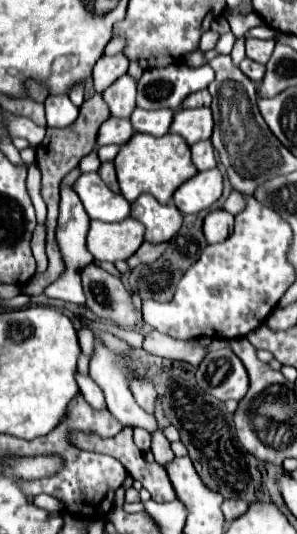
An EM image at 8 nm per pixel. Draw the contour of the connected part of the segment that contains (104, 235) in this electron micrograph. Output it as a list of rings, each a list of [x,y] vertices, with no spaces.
[[[132,217],[120,223],[90,221],[88,251],[98,261],[126,261],[144,241],[144,225]]]

